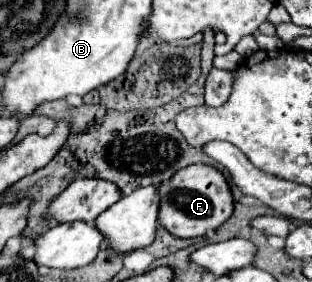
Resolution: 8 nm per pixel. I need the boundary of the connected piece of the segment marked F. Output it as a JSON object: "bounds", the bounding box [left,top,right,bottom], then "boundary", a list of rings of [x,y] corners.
{"bounds":[160,165,234,237],"boundary":[[[188,165],[160,185],[160,223],[176,237],[204,237],[234,213],[234,195],[226,177],[208,165]]]}

